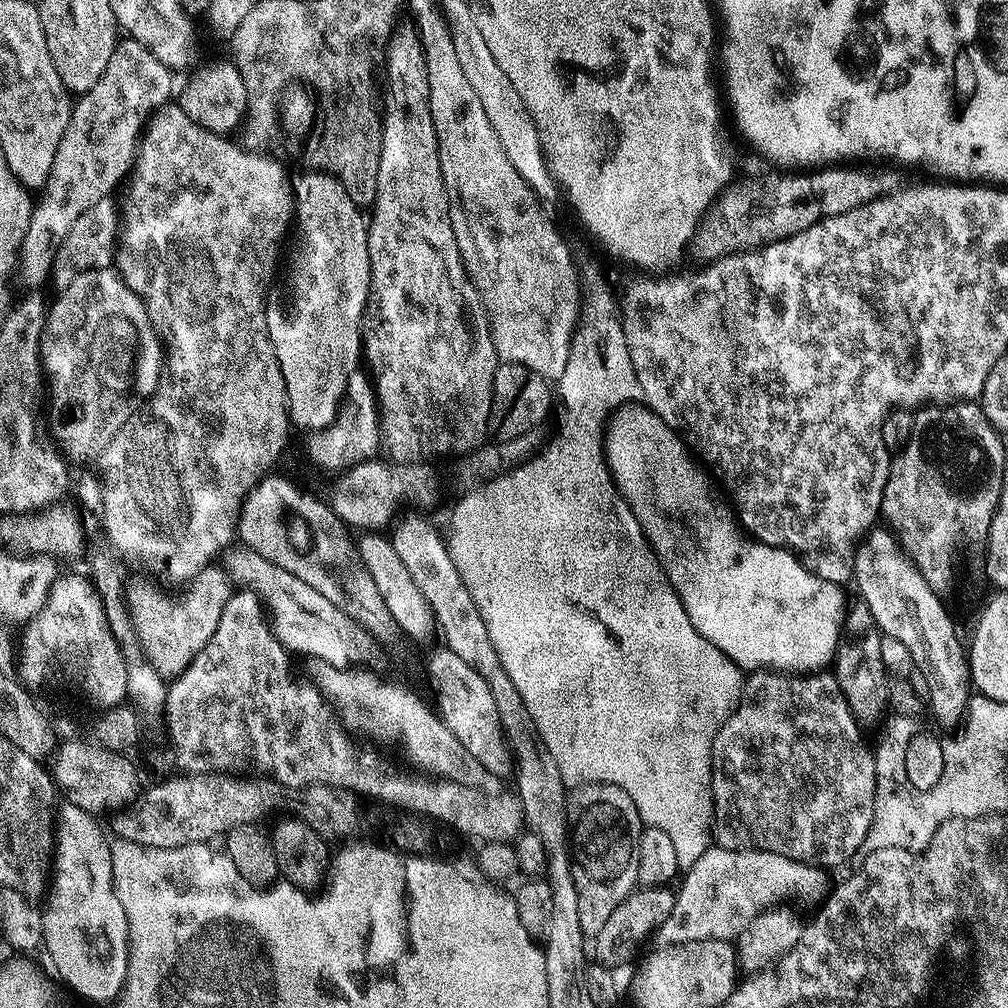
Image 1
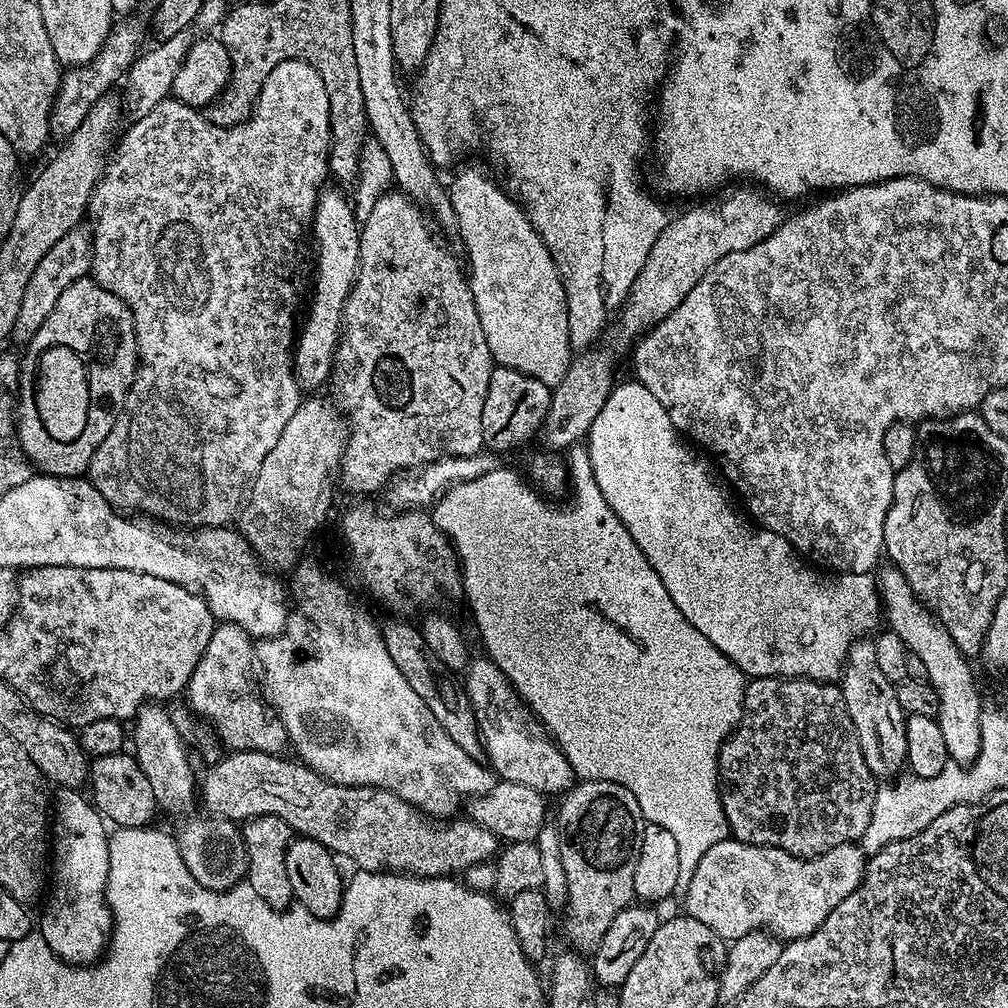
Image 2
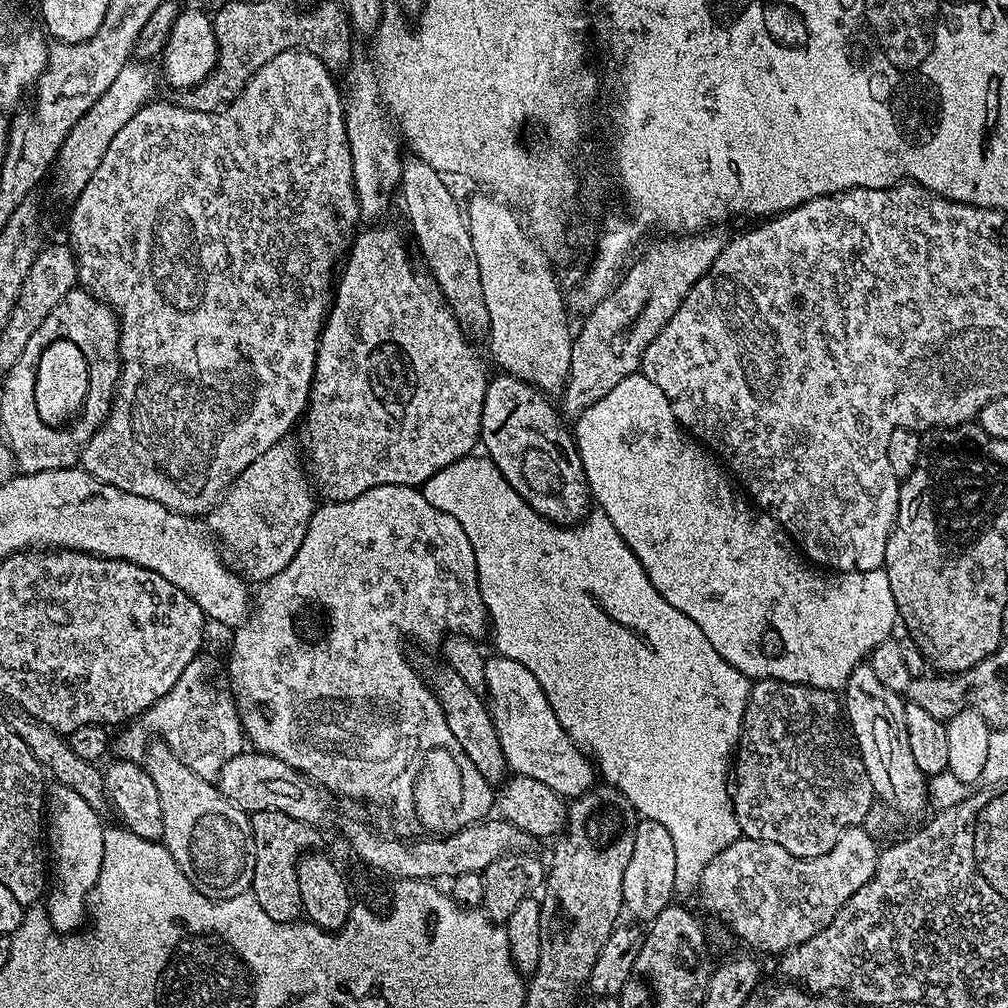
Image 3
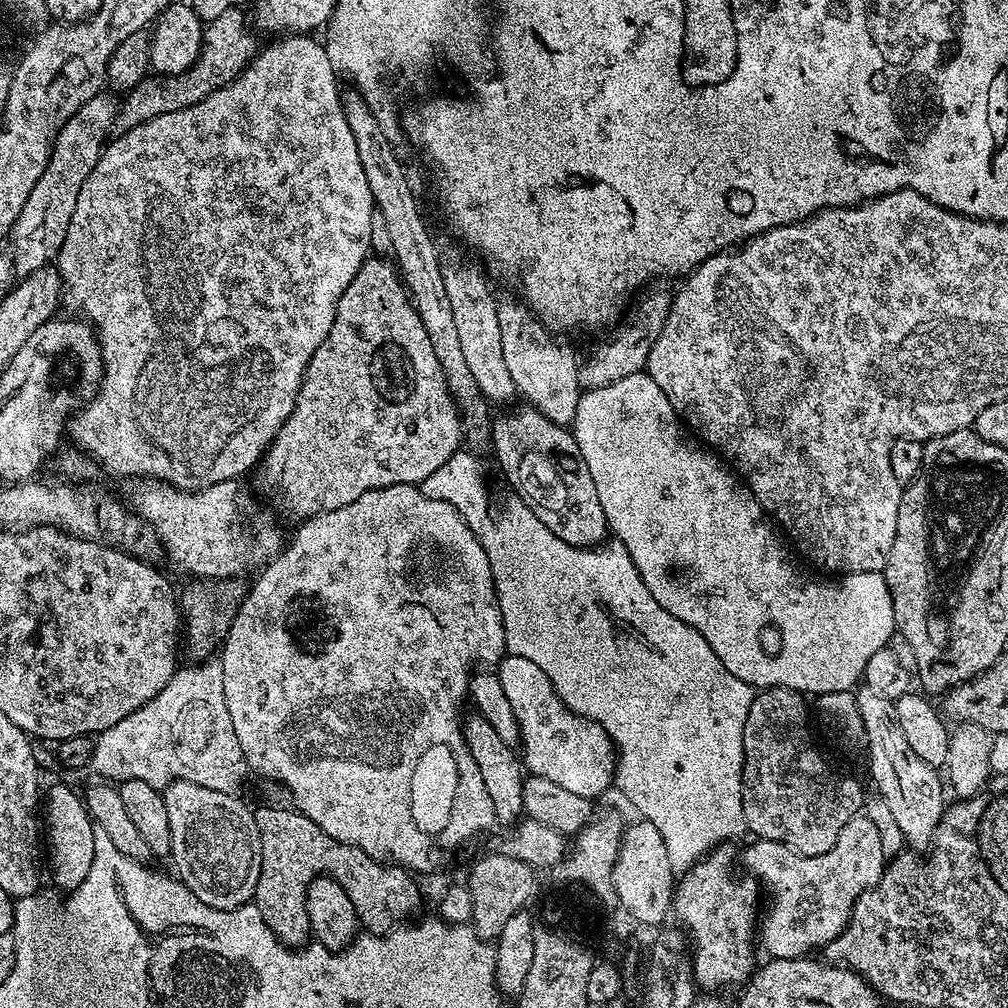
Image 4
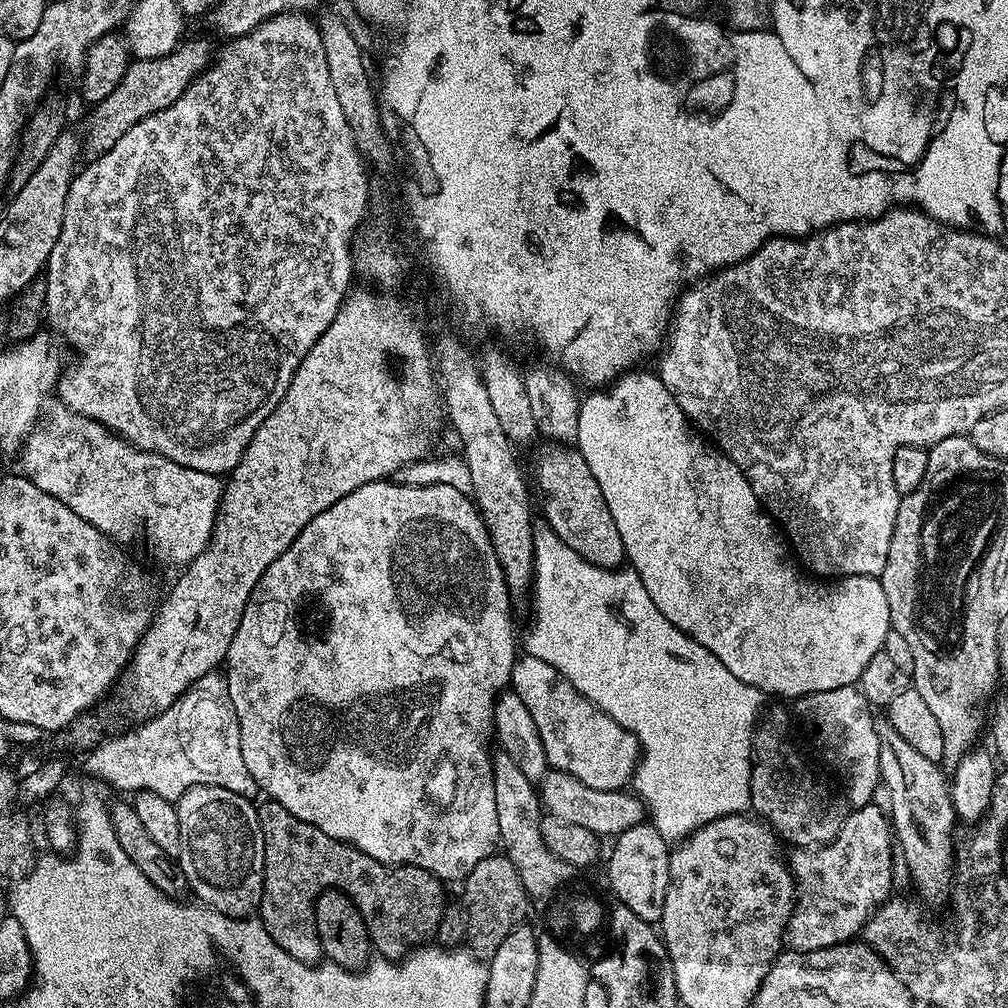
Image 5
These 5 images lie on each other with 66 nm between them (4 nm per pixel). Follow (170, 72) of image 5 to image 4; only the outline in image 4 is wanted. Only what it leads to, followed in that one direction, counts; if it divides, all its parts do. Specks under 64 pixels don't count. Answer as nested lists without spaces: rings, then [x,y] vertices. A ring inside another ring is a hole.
[[[239,7],[227,8],[225,12],[218,14],[218,18],[207,21],[200,56],[187,72],[180,72],[177,76],[149,74],[138,81],[119,105],[114,123],[115,131],[129,132],[142,122],[153,120],[167,112],[189,108],[234,79],[258,51],[256,36],[252,33],[253,25],[249,17],[245,13],[244,17],[240,11]]]

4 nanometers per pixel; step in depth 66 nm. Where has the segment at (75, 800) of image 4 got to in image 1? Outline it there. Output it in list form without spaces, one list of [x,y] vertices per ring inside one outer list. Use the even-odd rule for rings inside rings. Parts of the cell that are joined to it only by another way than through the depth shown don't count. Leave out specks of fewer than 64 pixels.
[[[67,802],[55,809],[54,871],[50,876],[50,891],[43,901],[40,914],[44,931],[43,951],[48,951],[57,974],[78,995],[88,998],[111,997],[123,985],[128,964],[128,923],[122,904],[112,888],[112,845],[109,837],[104,837],[100,830],[100,823],[97,817],[86,810]]]

